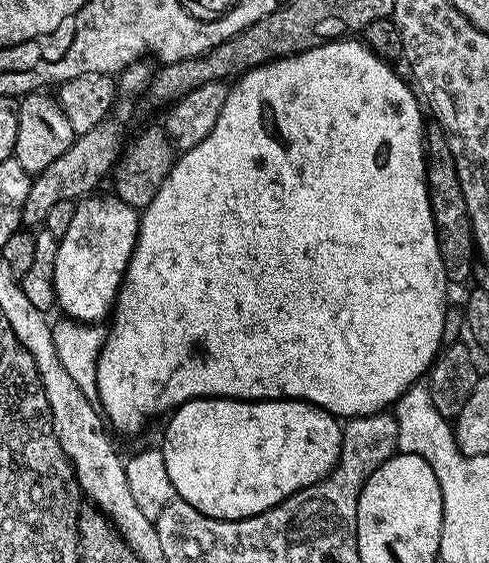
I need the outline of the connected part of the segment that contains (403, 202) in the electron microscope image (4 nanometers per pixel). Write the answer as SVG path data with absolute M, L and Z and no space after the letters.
M347 38L347 39L344 39L344 40L332 40L332 41L330 41L330 43L329 43L329 44L321 44L321 46L320 46L320 47L319 47L319 48L309 48L309 49L308 49L308 50L307 50L307 51L306 51L306 52L295 52L295 53L294 53L294 55L292 55L292 56L283 56L283 57L282 57L282 59L281 59L281 60L272 60L272 61L270 61L270 63L269 63L269 64L261 64L261 66L260 66L260 67L258 67L258 68L253 68L253 69L252 69L252 70L248 70L248 71L247 71L247 72L245 72L245 73L244 73L244 74L243 74L243 76L240 76L240 77L237 77L237 79L235 79L235 80L234 80L234 81L233 81L233 84L234 84L234 88L233 88L233 84L232 84L232 87L231 87L231 88L230 88L230 89L229 89L229 91L227 91L227 93L226 93L226 101L225 101L225 102L224 102L224 106L223 106L223 107L222 107L222 109L221 109L221 110L220 110L220 118L216 118L216 126L212 126L212 134L208 134L208 138L204 138L204 142L200 142L200 146L192 146L192 147L191 147L191 148L187 148L187 149L185 149L185 151L183 151L183 152L182 152L182 153L181 153L181 155L179 155L179 156L178 156L178 157L177 157L177 159L175 159L175 162L174 162L174 165L173 165L173 166L172 166L172 170L171 170L171 171L170 171L170 173L169 173L169 174L168 174L168 178L164 178L164 186L160 186L160 190L159 190L159 191L158 191L158 193L157 193L157 194L156 194L156 198L152 198L152 202L151 202L151 203L150 203L150 204L149 204L149 205L148 205L148 206L147 206L147 208L143 208L143 209L141 209L141 212L140 212L140 219L139 219L139 221L138 221L138 241L137 241L137 242L136 242L136 246L135 246L135 247L134 247L134 252L133 252L133 253L132 253L132 255L130 255L130 261L129 261L129 262L128 262L128 270L127 270L127 271L126 271L126 273L125 273L125 274L124 274L124 278L123 278L123 279L122 279L122 285L121 285L121 286L120 286L120 290L119 290L119 291L118 291L118 298L117 298L117 301L116 301L116 303L115 303L115 305L114 305L114 307L113 307L113 309L112 309L112 321L113 321L113 320L114 320L114 325L112 325L112 326L111 326L111 325L109 325L109 328L108 328L108 331L107 331L107 334L106 334L106 341L105 341L105 342L104 342L104 346L103 346L103 347L102 347L102 351L101 351L101 352L99 352L99 354L98 354L98 394L97 394L97 397L96 397L96 400L97 400L97 403L98 403L98 404L99 404L99 405L100 405L100 408L101 408L101 411L102 411L102 412L103 412L103 413L104 413L104 416L105 416L105 419L106 419L106 420L107 420L107 421L108 421L108 424L109 424L109 427L110 427L110 424L111 424L111 426L112 426L112 427L114 427L114 428L115 428L115 430L116 430L116 431L118 431L118 432L138 432L138 431L140 431L140 430L141 430L141 428L142 428L142 427L144 427L144 426L145 426L145 424L146 424L146 423L148 423L148 422L149 422L149 420L150 420L150 419L152 419L152 418L153 418L153 416L162 416L162 415L163 415L163 416L162 416L162 417L165 417L165 416L166 416L166 415L167 415L167 414L170 414L170 413L173 413L173 411L174 411L174 409L175 409L175 408L178 408L178 407L180 407L180 405L181 405L181 404L186 404L186 403L188 403L188 401L190 401L190 400L205 400L205 399L207 399L207 398L229 398L229 399L231 399L231 400L303 400L303 401L304 401L304 402L308 402L308 403L309 403L309 404L315 404L315 405L316 405L316 407L317 407L317 408L323 408L323 410L324 410L324 411L326 411L326 412L331 412L331 414L332 414L332 415L334 415L334 416L335 416L335 417L336 417L336 418L353 418L353 417L355 417L355 416L370 416L370 415L372 415L372 414L373 414L373 413L374 413L374 412L384 412L384 411L387 411L387 409L389 409L389 408L390 408L390 407L391 407L391 406L393 406L393 405L395 405L395 404L397 404L397 403L398 403L398 399L399 399L399 398L401 398L401 397L402 397L402 396L403 396L403 394L404 394L404 393L405 393L405 392L407 392L407 390L408 390L408 389L409 389L409 388L411 388L411 386L413 386L413 384L417 384L417 383L419 383L419 381L421 381L421 380L422 380L422 379L423 379L423 377L425 377L425 376L426 376L426 375L427 375L427 373L429 373L429 371L430 371L430 369L431 369L431 367L432 367L432 365L433 365L433 363L434 363L434 361L435 361L435 359L436 359L436 357L437 357L437 355L438 355L438 353L439 353L439 351L440 351L440 349L441 349L441 348L442 348L442 347L443 347L443 344L444 344L444 339L443 339L443 340L442 340L442 335L444 335L444 334L445 334L445 332L446 332L446 288L447 288L447 289L448 289L448 281L447 281L447 278L446 278L446 275L445 275L445 274L444 274L444 262L440 262L440 246L439 246L439 245L438 245L438 235L437 235L437 234L436 234L436 226L435 226L435 225L434 225L434 219L433 219L433 218L432 218L432 206L431 206L431 205L430 205L430 199L429 199L429 198L428 198L428 182L427 182L427 181L426 181L426 145L425 145L425 143L424 143L424 119L423 119L423 120L422 120L422 112L423 112L423 116L424 116L424 108L423 108L423 105L422 105L422 104L421 104L421 103L420 103L420 100L419 100L419 97L418 97L418 96L417 96L417 95L416 95L416 92L415 92L415 89L414 89L414 88L413 88L413 87L411 87L411 85L410 85L410 84L409 84L409 83L407 83L407 84L408 84L408 85L406 85L406 84L405 84L405 82L404 82L404 81L402 81L402 80L401 80L401 78L400 78L400 77L398 77L398 76L397 76L397 74L396 74L396 73L394 73L394 72L393 72L393 70L392 70L392 69L390 69L390 68L393 68L393 67L391 67L391 65L390 65L390 64L389 64L389 63L387 63L387 61L385 61L385 60L382 60L382 59L381 59L381 58L380 58L380 57L378 57L378 56L377 56L377 55L376 55L376 53L374 53L374 52L373 52L373 50L371 50L371 48L368 48L368 47L366 47L366 45L365 45L365 44L363 44L363 43L362 43L362 41L361 41L361 39L358 39L358 38Z

